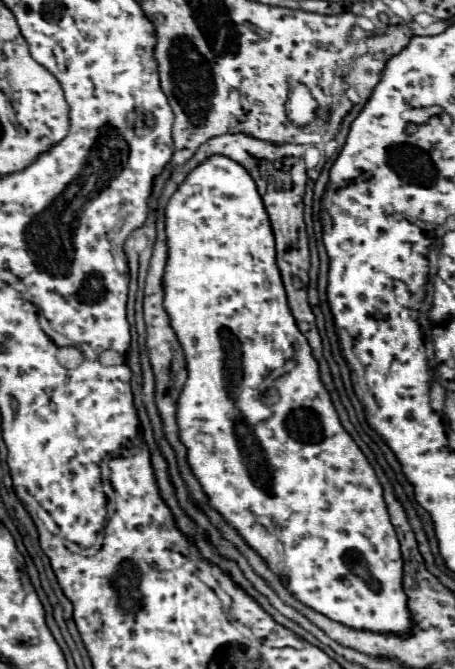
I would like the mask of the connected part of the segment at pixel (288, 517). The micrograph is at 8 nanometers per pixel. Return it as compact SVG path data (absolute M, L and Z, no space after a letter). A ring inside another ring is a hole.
M210 156L204 164L200 164L190 172L184 184L170 198L166 206L166 236L168 236L168 262L164 274L164 294L166 294L164 306L188 362L186 364L188 380L178 398L178 426L180 426L180 438L188 448L188 464L192 466L192 472L196 474L204 492L208 494L210 504L224 516L228 524L232 524L240 532L240 536L268 562L268 566L284 578L286 588L302 604L350 628L406 634L410 628L410 612L406 608L406 594L402 590L402 554L400 554L400 544L394 526L390 524L386 512L382 486L374 474L374 468L362 454L362 450L342 428L336 408L330 400L330 394L320 382L318 362L312 356L308 340L300 334L290 314L280 272L276 268L273 231L262 198L250 174L240 164L236 164L226 156ZM268 390L276 390L278 398L276 400L266 398Z

